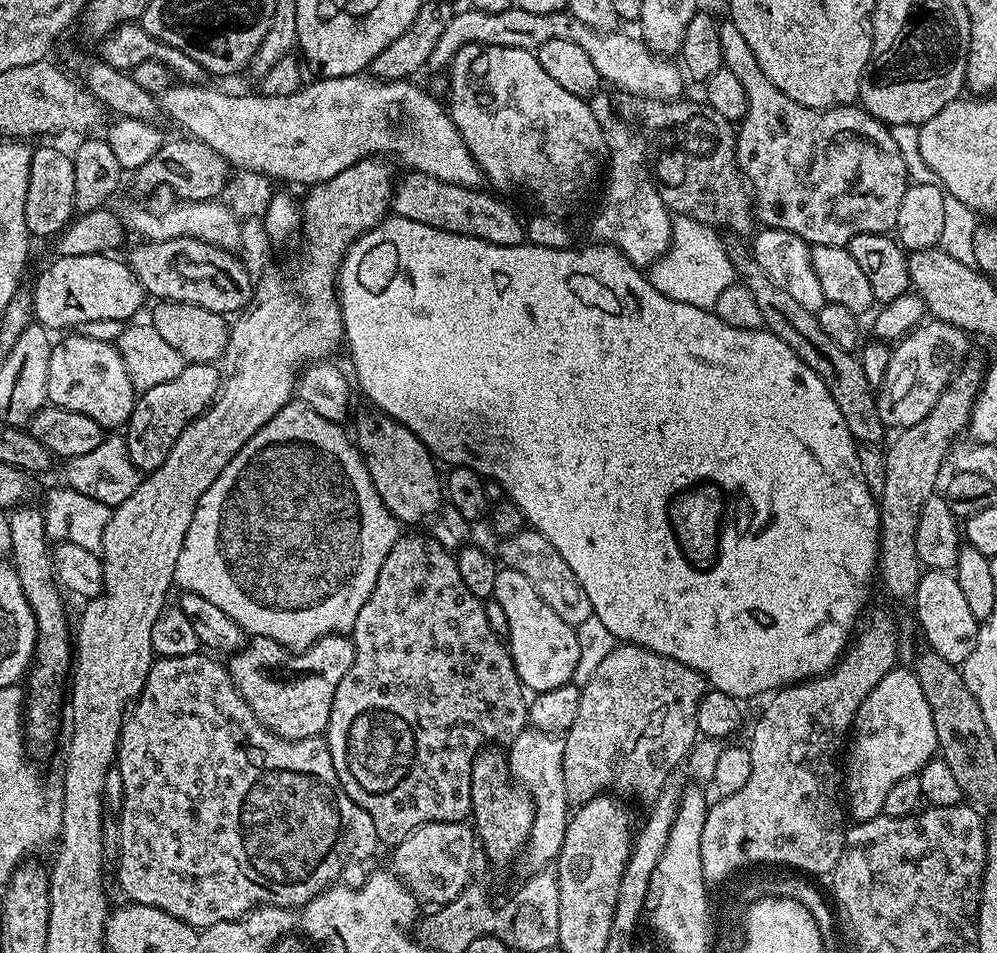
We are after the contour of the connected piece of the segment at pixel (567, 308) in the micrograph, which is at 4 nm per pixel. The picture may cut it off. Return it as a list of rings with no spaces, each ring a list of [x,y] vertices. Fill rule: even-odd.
[[[395,214],[381,220],[379,226],[362,233],[349,246],[344,261],[340,263],[338,277],[340,309],[344,319],[344,340],[346,348],[348,344],[349,350],[352,351],[353,366],[360,371],[361,390],[377,404],[373,405],[383,415],[392,417],[397,424],[407,426],[437,461],[445,460],[448,466],[468,467],[485,481],[493,480],[500,483],[505,497],[513,500],[518,510],[522,510],[525,521],[535,531],[540,532],[546,538],[546,542],[552,543],[554,550],[558,550],[562,558],[566,558],[566,566],[574,570],[574,578],[578,578],[582,590],[586,590],[586,598],[590,598],[592,615],[602,620],[603,625],[616,636],[617,641],[640,644],[658,654],[674,658],[690,666],[690,670],[702,674],[715,691],[725,692],[737,698],[760,696],[763,692],[772,694],[787,685],[801,680],[811,680],[813,676],[822,676],[825,672],[832,671],[853,639],[858,621],[865,611],[864,599],[868,596],[868,579],[871,576],[873,579],[880,555],[880,510],[871,490],[862,478],[862,466],[858,466],[856,453],[858,444],[847,429],[846,421],[842,418],[837,403],[832,400],[827,386],[782,338],[776,337],[772,332],[764,328],[738,330],[734,326],[726,326],[726,322],[722,322],[722,318],[718,318],[715,311],[698,306],[686,306],[686,302],[674,302],[674,298],[666,298],[666,294],[658,294],[658,290],[654,290],[647,275],[610,244],[592,242],[589,248],[576,247],[547,248],[531,242],[514,246],[498,246],[473,236],[438,230],[422,222],[410,222],[410,218],[402,218]]]

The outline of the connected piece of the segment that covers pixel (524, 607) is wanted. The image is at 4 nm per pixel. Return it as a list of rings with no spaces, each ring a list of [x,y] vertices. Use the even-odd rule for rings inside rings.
[[[501,567],[494,578],[494,590],[491,599],[496,600],[501,614],[504,615],[504,624],[508,627],[506,647],[514,662],[514,670],[525,689],[529,693],[535,694],[546,690],[555,690],[557,686],[572,683],[572,675],[577,665],[579,650],[576,629],[573,625],[562,622],[562,618],[558,618],[558,614],[554,614],[554,610],[550,610],[550,606],[546,606],[542,594],[538,594],[538,590],[534,590],[530,578],[518,574],[518,570]]]

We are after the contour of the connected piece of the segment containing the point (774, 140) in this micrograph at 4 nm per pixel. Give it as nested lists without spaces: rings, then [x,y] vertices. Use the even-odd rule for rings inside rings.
[[[730,18],[719,21],[718,46],[722,46],[722,65],[729,68],[742,82],[742,90],[746,90],[746,102],[748,109],[743,120],[739,121],[736,134],[736,167],[741,176],[750,185],[751,195],[754,197],[754,216],[757,221],[761,220],[764,228],[781,228],[795,236],[801,236],[810,246],[834,246],[835,248],[845,247],[858,234],[878,234],[879,232],[888,234],[895,229],[898,222],[898,206],[902,206],[902,194],[906,194],[910,183],[906,163],[902,160],[901,151],[898,150],[898,142],[891,138],[889,125],[881,120],[876,120],[869,112],[864,111],[859,106],[841,106],[839,108],[804,108],[794,98],[786,98],[770,78],[758,66],[758,58],[754,58],[754,50],[746,43],[746,38],[742,38],[742,33],[738,26]]]

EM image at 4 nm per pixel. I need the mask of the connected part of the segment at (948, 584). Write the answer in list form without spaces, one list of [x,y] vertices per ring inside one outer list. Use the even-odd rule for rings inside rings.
[[[928,570],[921,575],[917,586],[916,620],[922,636],[928,639],[927,647],[946,662],[960,666],[966,658],[970,658],[980,633],[981,621],[974,618],[966,602],[966,594],[962,594],[951,571]]]

